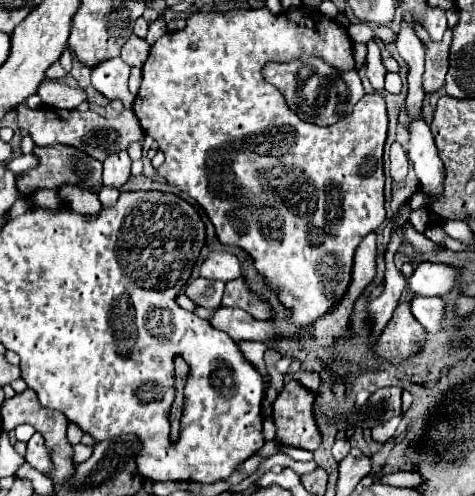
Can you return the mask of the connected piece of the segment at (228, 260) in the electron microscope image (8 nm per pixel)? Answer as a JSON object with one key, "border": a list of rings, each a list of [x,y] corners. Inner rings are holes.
{"border":[[[210,253],[206,261],[200,265],[200,277],[216,279],[216,281],[232,281],[240,277],[238,259],[232,253]]]}

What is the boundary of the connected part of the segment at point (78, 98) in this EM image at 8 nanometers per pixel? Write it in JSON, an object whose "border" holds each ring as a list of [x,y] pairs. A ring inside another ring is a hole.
{"border":[[[48,79],[40,85],[38,95],[46,105],[58,107],[58,109],[76,109],[82,101],[88,99],[82,87],[68,87],[64,83],[54,83]]]}

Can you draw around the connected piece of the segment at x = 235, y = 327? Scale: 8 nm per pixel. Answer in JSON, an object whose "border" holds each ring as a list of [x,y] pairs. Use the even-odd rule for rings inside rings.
{"border":[[[220,307],[214,311],[212,317],[208,317],[208,323],[224,333],[228,333],[236,343],[250,339],[250,341],[262,341],[264,345],[274,343],[274,321],[258,321],[246,311]]]}

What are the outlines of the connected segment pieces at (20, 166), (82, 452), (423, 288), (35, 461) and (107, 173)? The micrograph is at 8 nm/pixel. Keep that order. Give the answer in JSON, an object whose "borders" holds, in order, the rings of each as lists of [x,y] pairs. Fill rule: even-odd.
{"borders":[[[[30,153],[30,154],[22,155],[22,157],[16,157],[16,158],[11,159],[7,163],[7,167],[12,172],[15,172],[16,174],[18,172],[32,169],[36,167],[37,164],[38,164],[38,160],[34,156],[34,154]]],[[[94,442],[90,446],[83,445],[82,443],[78,443],[73,447],[74,449],[74,455],[73,455],[73,460],[74,463],[80,464],[84,461],[86,461],[91,455],[92,451],[96,445],[96,442]]],[[[424,261],[416,267],[408,285],[414,295],[436,295],[442,297],[458,287],[456,283],[456,267],[446,263],[432,263]]],[[[34,433],[32,439],[28,441],[28,449],[26,449],[26,461],[40,473],[50,475],[54,471],[54,463],[50,459],[48,449],[44,447],[44,439],[40,433]]],[[[122,151],[118,155],[110,155],[104,161],[104,185],[106,187],[122,189],[122,185],[128,181],[128,177],[130,177],[130,157],[126,151]]]]}

